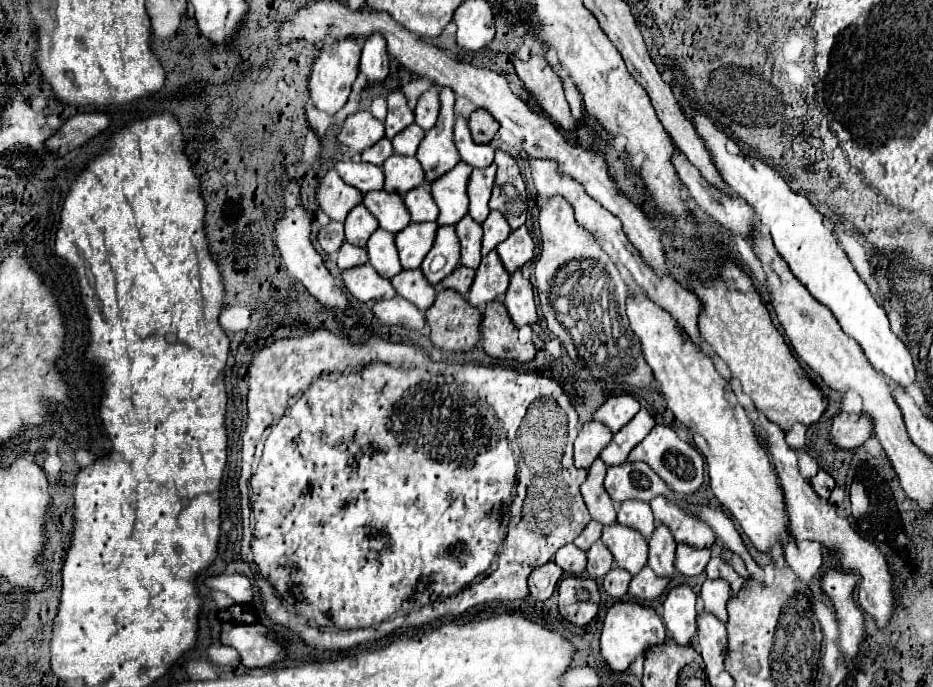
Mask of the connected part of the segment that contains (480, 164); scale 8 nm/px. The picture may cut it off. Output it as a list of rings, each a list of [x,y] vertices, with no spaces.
[[[463,114],[455,120],[455,144],[461,154],[461,160],[471,164],[473,168],[485,168],[493,162],[493,148],[489,144],[473,142],[467,126],[467,118]]]

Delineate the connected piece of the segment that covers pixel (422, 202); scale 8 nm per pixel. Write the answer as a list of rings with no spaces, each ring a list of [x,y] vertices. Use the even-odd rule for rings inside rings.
[[[425,186],[409,190],[405,194],[405,204],[411,212],[411,222],[435,222],[439,210],[435,208],[435,200]]]

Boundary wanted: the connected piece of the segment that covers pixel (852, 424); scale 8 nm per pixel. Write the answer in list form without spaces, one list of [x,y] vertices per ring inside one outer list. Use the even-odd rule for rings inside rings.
[[[841,412],[833,418],[829,438],[831,444],[837,446],[839,450],[849,450],[861,446],[869,438],[869,432],[871,432],[871,420],[867,416]]]

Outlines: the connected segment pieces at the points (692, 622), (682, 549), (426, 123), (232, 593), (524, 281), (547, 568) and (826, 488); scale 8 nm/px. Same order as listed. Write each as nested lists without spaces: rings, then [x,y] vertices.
[[[689,586],[673,588],[663,602],[663,624],[671,640],[689,646],[697,632],[697,596]]]
[[[677,544],[677,560],[675,560],[675,568],[679,574],[685,576],[699,576],[707,562],[711,558],[711,550],[695,550],[687,544]]]
[[[431,86],[417,100],[417,106],[415,106],[415,122],[423,130],[429,130],[437,122],[437,114],[439,114],[439,92],[437,92],[437,86]]]
[[[221,574],[221,576],[209,578],[207,586],[213,590],[225,592],[229,598],[233,598],[239,604],[251,602],[251,598],[253,598],[253,584],[245,574],[233,574],[233,576]]]
[[[521,270],[511,274],[511,284],[507,288],[507,294],[503,298],[503,304],[517,328],[529,324],[533,326],[537,322],[537,310],[535,310],[535,298],[533,298],[533,286],[527,276],[523,276]]]
[[[549,560],[547,564],[535,568],[531,572],[531,576],[529,576],[529,592],[531,592],[531,596],[535,600],[541,600],[541,602],[549,600],[553,596],[553,592],[555,592],[555,584],[557,584],[561,574],[563,574],[561,568],[553,560]]]
[[[819,470],[819,472],[811,478],[811,486],[813,486],[813,490],[815,490],[821,498],[829,498],[829,492],[831,492],[831,488],[835,486],[835,480],[833,480],[825,470]]]

